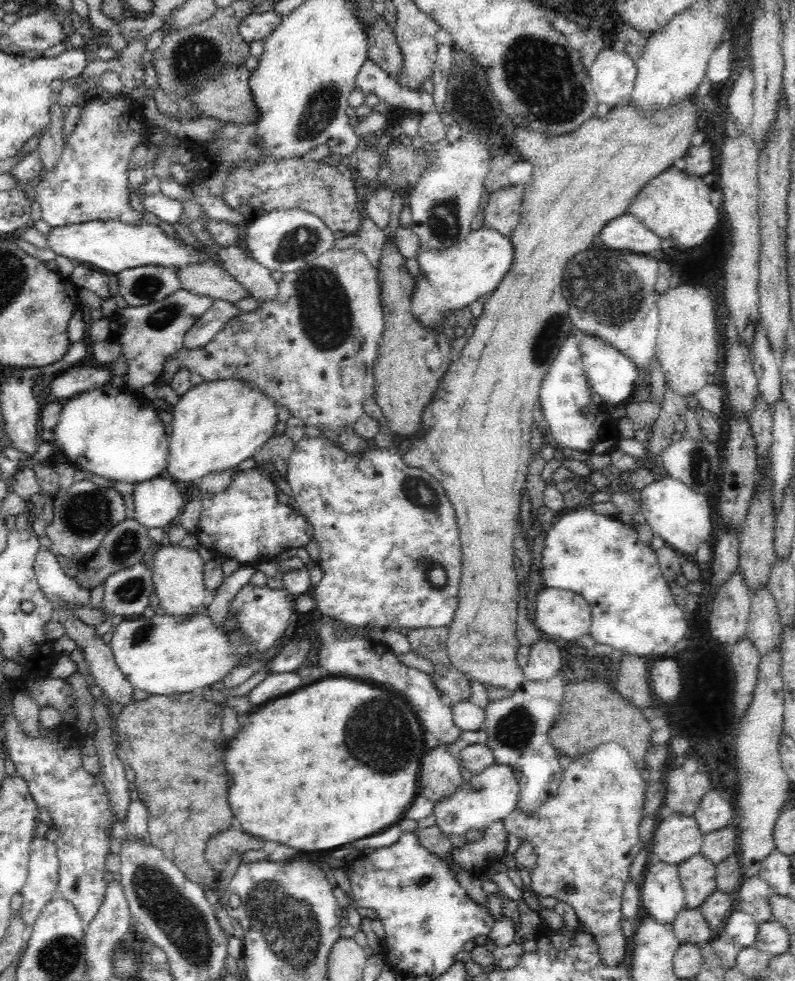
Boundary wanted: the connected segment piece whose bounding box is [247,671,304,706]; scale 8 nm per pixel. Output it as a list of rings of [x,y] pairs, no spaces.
[[[300,671],[268,674],[264,680],[248,692],[247,696],[251,706],[273,701],[304,686],[302,678],[298,674],[300,674]]]

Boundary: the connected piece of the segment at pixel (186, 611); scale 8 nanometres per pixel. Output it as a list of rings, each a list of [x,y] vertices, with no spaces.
[[[164,542],[156,554],[149,555],[148,563],[153,572],[154,592],[159,598],[160,614],[191,615],[206,607],[208,592],[204,584],[205,563],[197,550]]]

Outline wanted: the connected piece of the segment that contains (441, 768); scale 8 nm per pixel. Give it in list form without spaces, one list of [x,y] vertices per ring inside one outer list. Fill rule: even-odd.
[[[444,747],[427,749],[419,771],[418,792],[434,805],[451,796],[462,782],[461,770],[456,756]]]

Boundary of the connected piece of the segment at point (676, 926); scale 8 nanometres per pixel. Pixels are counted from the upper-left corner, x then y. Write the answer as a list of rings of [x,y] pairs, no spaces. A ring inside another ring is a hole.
[[[682,908],[671,924],[680,943],[692,942],[701,946],[710,942],[713,931],[698,908]]]

